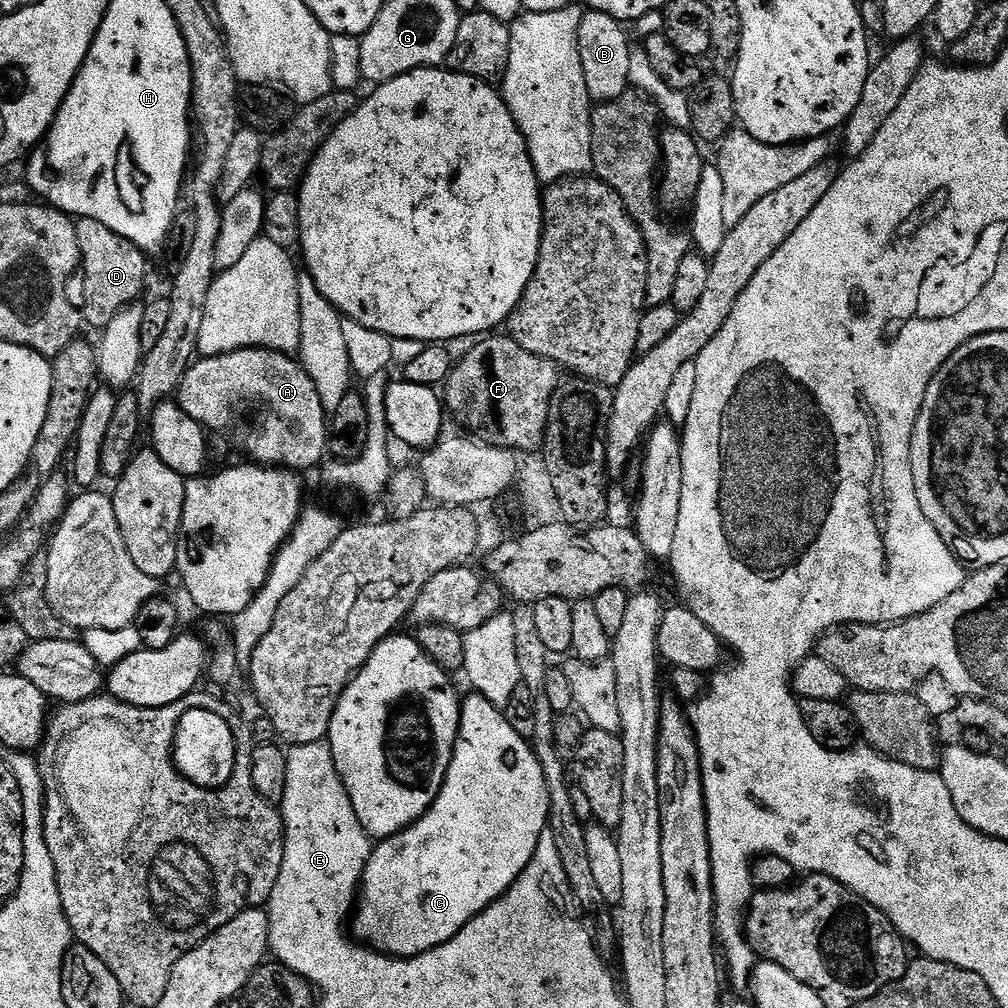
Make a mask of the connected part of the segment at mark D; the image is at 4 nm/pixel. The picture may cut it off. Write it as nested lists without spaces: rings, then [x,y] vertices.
[[[94,218],[75,221],[80,247],[82,276],[84,272],[84,300],[82,320],[96,330],[103,330],[124,308],[131,308],[144,292],[144,283],[148,280],[149,257],[134,242],[114,234],[110,226],[102,226]]]

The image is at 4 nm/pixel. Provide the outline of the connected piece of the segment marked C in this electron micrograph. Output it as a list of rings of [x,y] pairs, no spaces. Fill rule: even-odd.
[[[465,695],[460,706],[460,732],[456,735],[456,749],[438,798],[428,807],[428,812],[422,819],[415,820],[409,828],[404,828],[398,834],[379,841],[373,847],[372,857],[369,858],[364,871],[364,879],[360,881],[354,915],[350,920],[351,935],[359,943],[383,952],[386,956],[397,958],[421,956],[423,952],[434,950],[454,939],[475,916],[482,914],[482,910],[489,908],[494,901],[502,898],[502,894],[506,894],[506,890],[510,890],[510,886],[514,886],[514,882],[526,870],[526,866],[530,866],[534,858],[534,850],[538,850],[538,838],[542,838],[542,834],[549,827],[546,778],[543,777],[542,766],[539,765],[538,758],[532,751],[531,743],[523,740],[514,730],[514,726],[506,722],[503,711],[497,705],[490,703],[485,696],[471,695]]]

